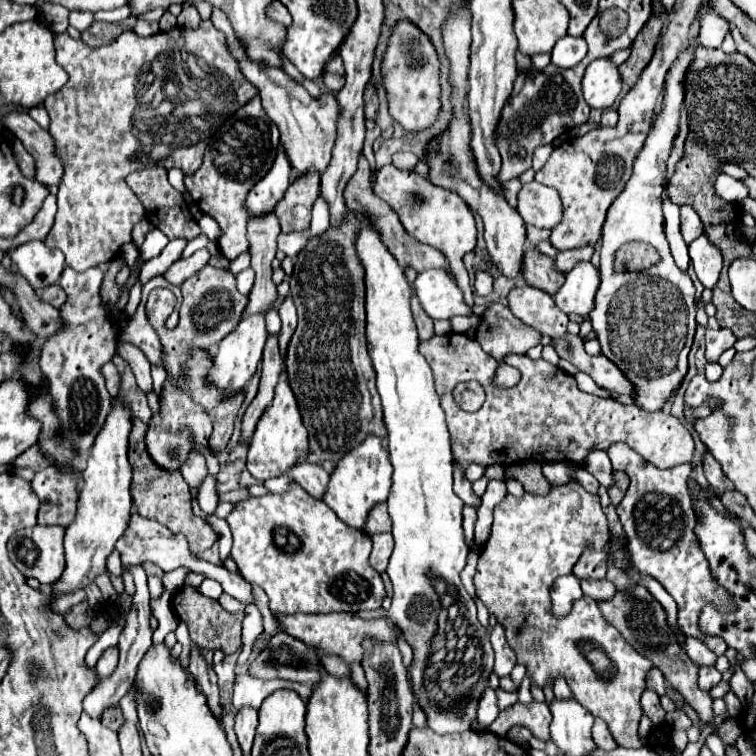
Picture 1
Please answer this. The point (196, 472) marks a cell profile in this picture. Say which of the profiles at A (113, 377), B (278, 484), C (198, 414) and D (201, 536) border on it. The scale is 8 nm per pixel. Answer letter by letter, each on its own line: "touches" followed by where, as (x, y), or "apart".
A: apart
B: apart
C: touches (186, 458)
D: touches (186, 483)

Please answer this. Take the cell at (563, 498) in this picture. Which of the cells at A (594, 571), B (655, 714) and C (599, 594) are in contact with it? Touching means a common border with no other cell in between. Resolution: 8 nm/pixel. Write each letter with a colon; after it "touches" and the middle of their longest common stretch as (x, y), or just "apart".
A: touches (582, 553)
B: touches (640, 703)
C: touches (590, 598)

